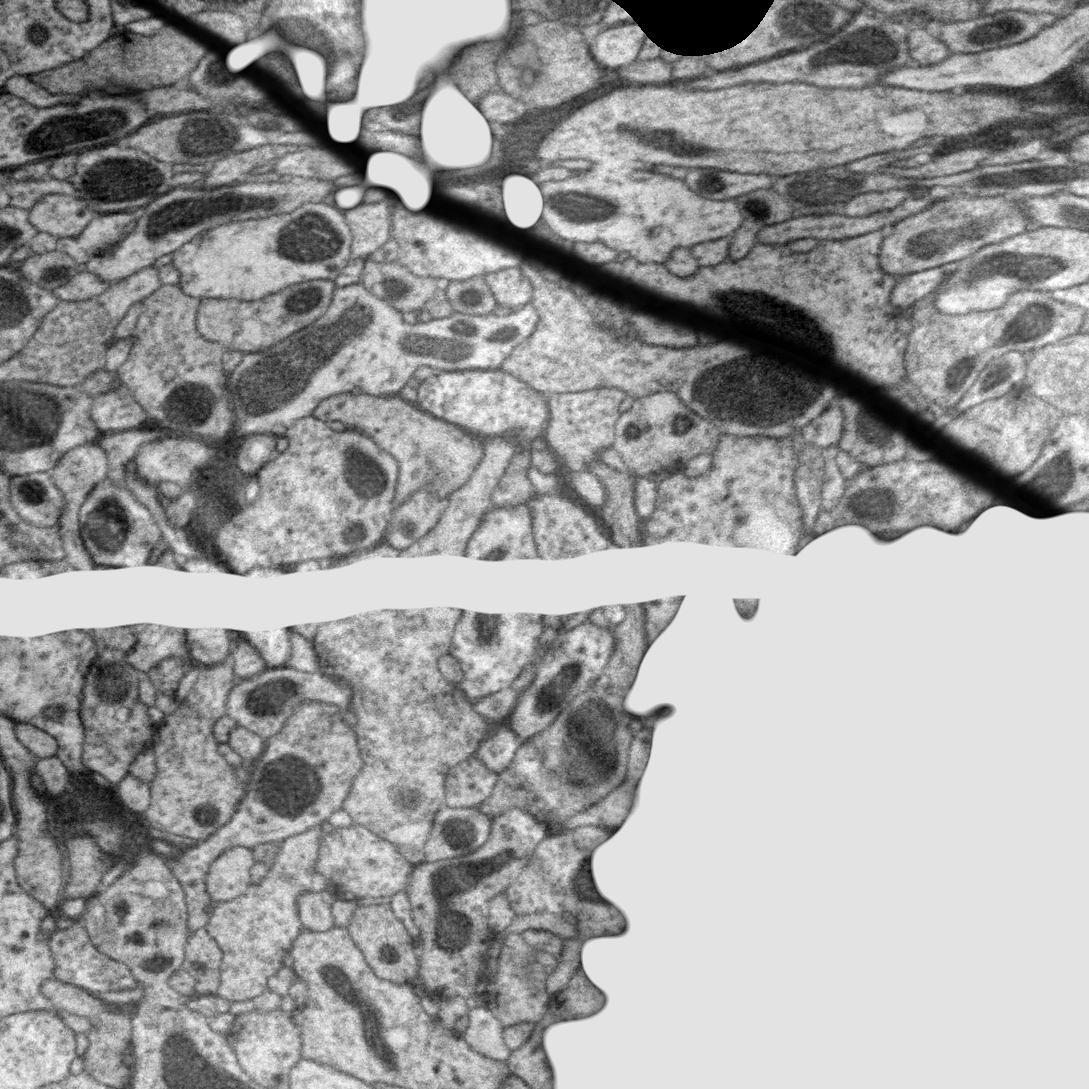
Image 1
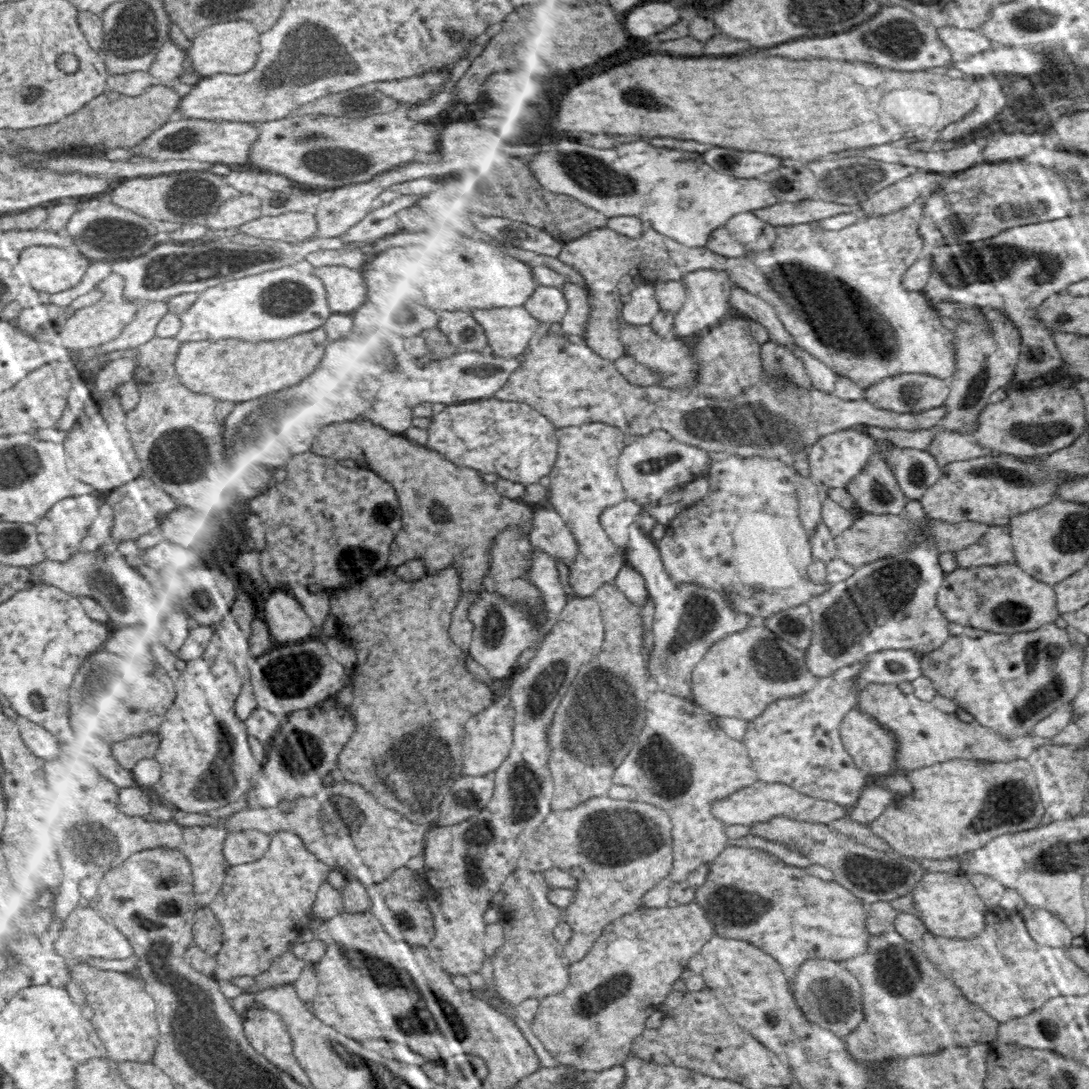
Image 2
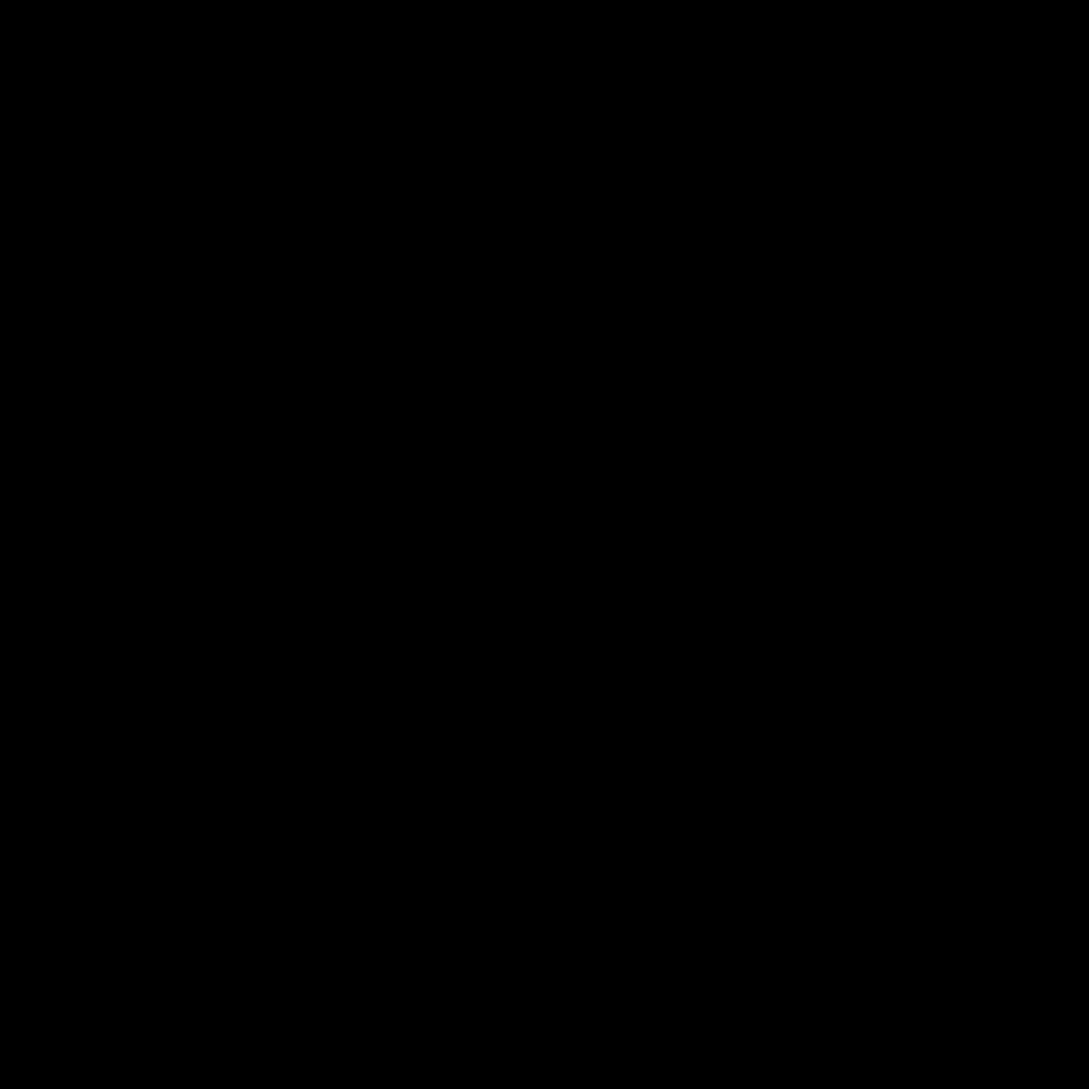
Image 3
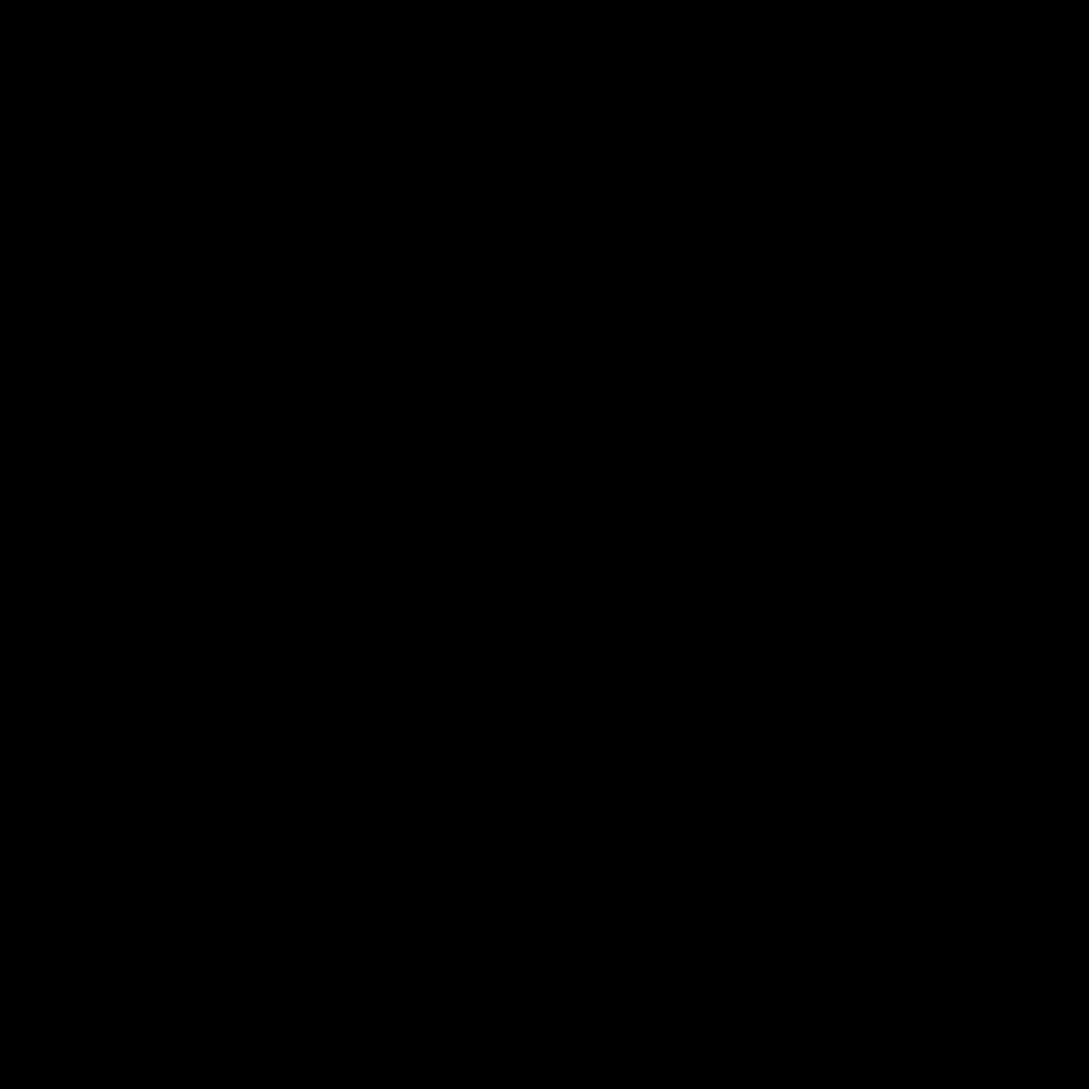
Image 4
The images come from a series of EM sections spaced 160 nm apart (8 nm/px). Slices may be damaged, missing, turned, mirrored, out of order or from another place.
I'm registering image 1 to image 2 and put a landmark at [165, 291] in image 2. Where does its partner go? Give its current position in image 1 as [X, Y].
[182, 236]

